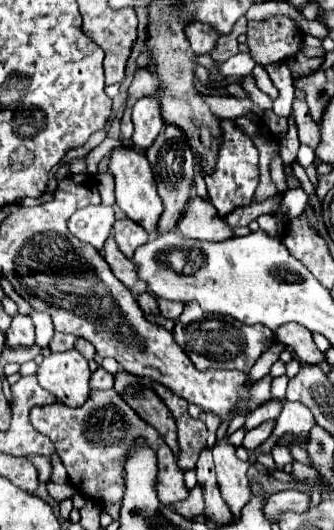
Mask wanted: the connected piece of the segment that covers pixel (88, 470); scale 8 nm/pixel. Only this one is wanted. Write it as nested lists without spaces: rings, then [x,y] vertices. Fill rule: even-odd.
[[[92,390],[88,400],[80,408],[68,408],[60,402],[32,408],[30,422],[40,434],[48,436],[54,442],[56,452],[68,470],[68,480],[74,486],[74,490],[88,496],[96,504],[108,504],[108,502],[118,504],[122,500],[124,458],[134,448],[138,438],[142,438],[156,452],[158,458],[156,492],[162,504],[172,504],[188,496],[188,490],[184,486],[184,472],[178,468],[174,452],[168,448],[168,444],[164,444],[164,440],[160,440],[160,434],[148,422],[144,422],[114,390]],[[94,416],[102,416],[104,420],[98,426],[94,424],[94,432],[92,432],[90,420]]]

